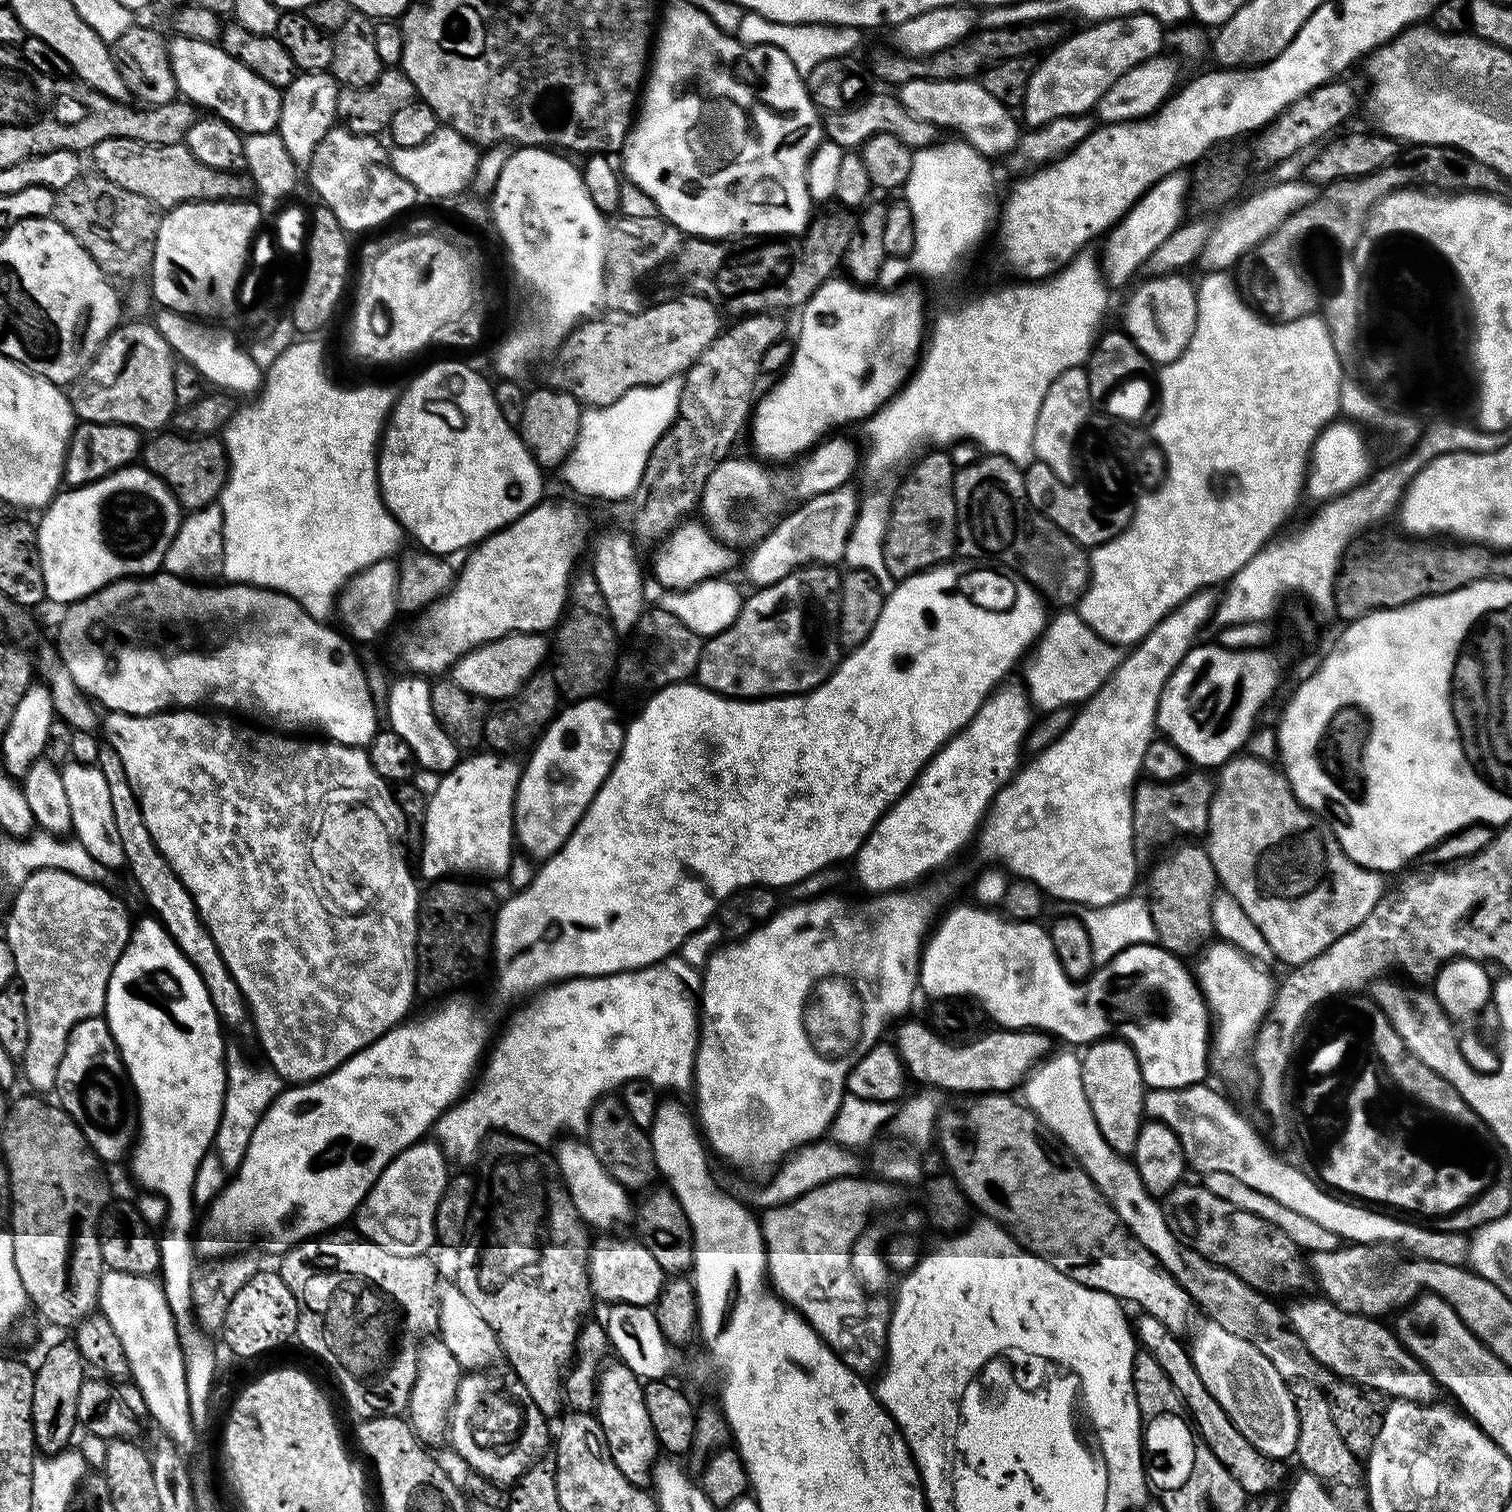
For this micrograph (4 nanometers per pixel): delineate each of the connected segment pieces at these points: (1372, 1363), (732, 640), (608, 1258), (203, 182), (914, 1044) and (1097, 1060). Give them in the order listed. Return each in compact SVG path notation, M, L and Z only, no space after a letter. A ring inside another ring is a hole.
M1327 1298L1308 1300L1290 1326L1302 1338L1305 1348L1329 1373L1345 1381L1383 1393L1398 1400L1432 1402L1437 1399L1438 1385L1427 1368L1404 1347L1391 1327L1379 1319L1344 1311Z
M832 566L795 570L773 585L757 587L753 596L743 601L737 620L717 636L704 640L695 675L700 687L737 700L763 700L798 696L823 684L834 668L831 663L820 668L817 660L834 654L836 648L827 641L827 632L817 627L810 588L821 586L820 595L833 589L838 583L836 570Z
M604 1234L600 1241L588 1249L588 1281L592 1284L593 1297L600 1296L607 1302L633 1304L652 1308L662 1295L666 1285L666 1273L658 1266L654 1254L643 1242L632 1240L611 1240Z
M108 136L90 150L92 164L97 173L110 182L142 194L157 209L167 210L178 204L193 204L196 200L244 200L253 195L254 185L247 175L240 170L211 168L198 158L194 158L188 145L181 142L170 146L144 144L138 138L118 138Z
M913 1018L905 1019L903 1022L897 1023L894 1028L894 1033L896 1032L896 1040L894 1039L894 1047L896 1053L902 1058L904 1067L906 1069L907 1075L912 1076L917 1080L917 1085L927 1086L932 1090L939 1090L941 1093L947 1094L947 1092L972 1092L971 1094L1008 1094L1013 1090L1011 1088L1019 1089L1023 1085L1024 1081L1027 1080L1029 1072L1040 1063L1041 1060L1045 1059L1053 1051L1052 1044L1054 1045L1054 1040L1049 1033L1042 1032L1039 1030L995 1030L996 1032L988 1032L985 1036L977 1035L975 1038L967 1042L949 1042L944 1039L944 1037L939 1036L935 1030L933 1030L927 1023L919 1024L918 1021L912 1020Z
M1097 1039L1083 1051L1080 1063L1082 1088L1103 1138L1117 1153L1128 1156L1136 1148L1140 1125L1144 1121L1146 1085L1133 1048L1128 1045L1127 1041L1115 1039Z

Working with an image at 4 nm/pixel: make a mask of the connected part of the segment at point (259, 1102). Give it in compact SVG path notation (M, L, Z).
M229 1043L224 1049L226 1090L214 1141L214 1152L220 1155L220 1160L224 1164L239 1165L254 1134L254 1126L258 1126L262 1114L286 1087L286 1081L272 1067L260 1064L251 1064L247 1054L236 1044Z

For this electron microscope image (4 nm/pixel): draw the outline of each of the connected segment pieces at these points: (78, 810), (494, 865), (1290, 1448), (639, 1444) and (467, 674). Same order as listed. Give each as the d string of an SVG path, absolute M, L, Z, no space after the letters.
M70 760L61 767L64 789L70 803L72 832L96 861L108 869L124 864L122 843L114 819L108 782L97 765L80 764Z
M472 754L469 760L461 759L451 772L445 772L439 777L440 785L436 788L436 793L431 793L428 796L428 809L424 815L424 842L419 849L420 852L420 872L419 875L425 876L428 882L435 882L441 878L451 877L453 874L468 874L464 872L477 872L480 876L500 876L500 878L507 877L508 868L512 865L514 853L512 853L512 844L514 848L514 809L516 807L516 789L512 787L517 783L518 777L522 771L521 765L515 764L514 761L508 760L512 758L505 758L500 754L488 754L492 756L476 756L480 754Z
M1210 1322L1206 1326L1197 1334L1192 1346L1190 1344L1191 1360L1202 1384L1248 1442L1272 1459L1287 1461L1295 1453L1298 1442L1298 1412L1289 1381L1274 1370L1274 1362L1270 1362L1270 1358L1266 1358L1266 1354L1262 1354L1252 1342L1222 1330L1217 1324Z
M610 1364L597 1377L596 1417L603 1428L603 1438L611 1460L627 1481L644 1488L653 1479L660 1447L650 1423L650 1414L647 1413L643 1383L624 1364Z
M513 632L511 635L503 636L497 640L491 640L489 644L484 644L481 648L473 648L472 651L465 654L458 663L452 665L450 669L450 679L452 683L462 686L462 690L466 690L475 696L484 697L488 702L499 702L508 699L509 696L519 692L520 687L530 679L535 673L539 672L544 660L549 659L550 644L544 641L545 637L540 634L530 632Z

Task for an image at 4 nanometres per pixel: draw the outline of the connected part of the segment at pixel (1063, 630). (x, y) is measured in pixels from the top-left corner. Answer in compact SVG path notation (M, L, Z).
M1079 611L1057 612L1060 613L1049 619L1035 647L1036 657L1028 664L1026 679L1026 691L1033 705L1044 712L1052 712L1063 704L1088 701L1112 677L1122 659L1121 649L1096 634Z

